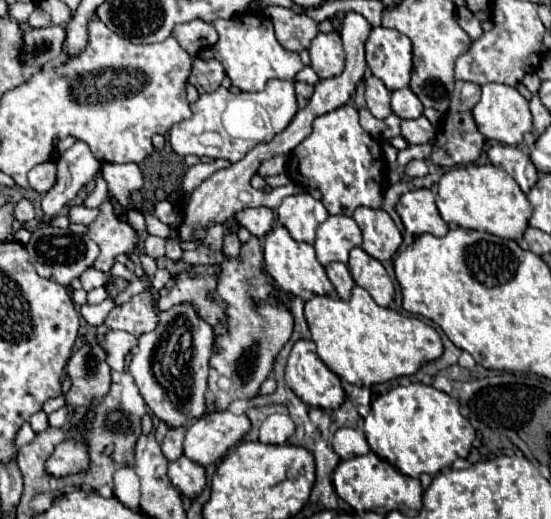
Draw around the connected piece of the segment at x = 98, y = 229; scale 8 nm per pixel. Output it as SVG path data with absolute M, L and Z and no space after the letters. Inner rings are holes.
M111 202L101 204L101 212L97 220L87 226L87 236L93 242L97 242L97 246L101 248L101 254L95 260L93 268L105 270L105 272L113 266L113 260L117 254L131 252L135 250L135 244L137 244L135 230L113 214Z

